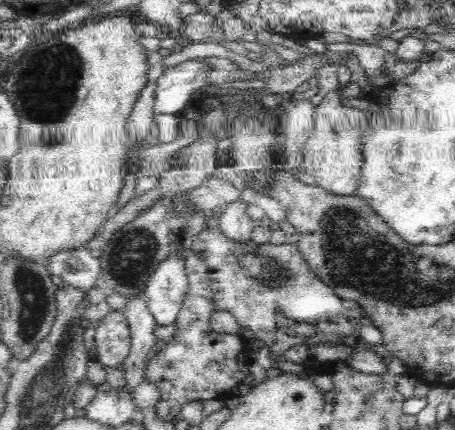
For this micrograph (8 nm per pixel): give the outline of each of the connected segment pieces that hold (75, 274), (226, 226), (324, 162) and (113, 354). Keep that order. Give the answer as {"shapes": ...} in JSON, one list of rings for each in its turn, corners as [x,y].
{"shapes":[[[[78,248],[55,255],[47,264],[51,274],[56,274],[63,284],[75,288],[78,292],[94,290],[103,285],[101,263],[91,255],[90,250]]],[[[244,198],[226,205],[219,218],[221,233],[232,242],[246,244],[251,240],[251,232],[256,223],[246,213],[249,204]]],[[[338,93],[322,98],[315,109],[314,129],[302,149],[302,171],[315,180],[315,186],[337,196],[354,194],[362,168],[360,125],[367,114],[356,108],[343,106]]],[[[111,310],[95,324],[95,349],[97,361],[114,370],[122,369],[131,351],[129,324],[124,311]]]]}

